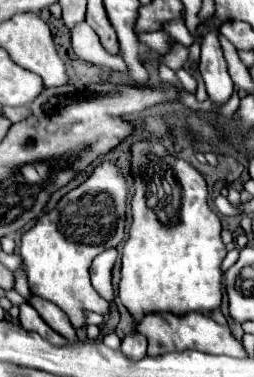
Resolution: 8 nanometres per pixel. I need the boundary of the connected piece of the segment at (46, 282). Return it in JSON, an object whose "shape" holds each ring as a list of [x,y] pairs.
{"shape":[[[104,160],[78,188],[64,194],[52,212],[40,216],[38,222],[22,234],[20,256],[30,292],[62,308],[74,328],[84,326],[86,312],[110,314],[110,302],[92,288],[88,268],[100,252],[118,248],[120,242],[126,240],[126,198],[128,184],[124,174],[114,162]]]}

